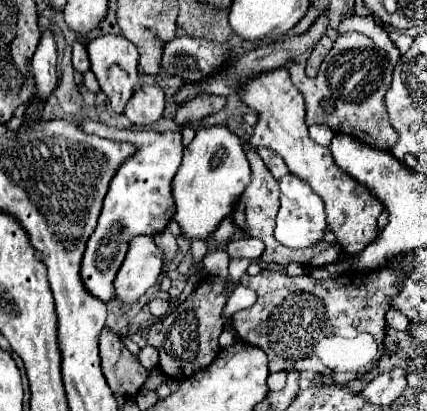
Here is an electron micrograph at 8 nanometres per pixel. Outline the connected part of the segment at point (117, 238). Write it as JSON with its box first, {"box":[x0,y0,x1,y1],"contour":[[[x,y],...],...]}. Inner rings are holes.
{"box":[80,119,182,301],"contour":[[[84,119],[80,129],[86,133],[94,133],[100,137],[116,139],[116,141],[130,141],[136,145],[136,153],[118,169],[114,175],[110,189],[104,197],[104,207],[98,219],[98,227],[86,243],[86,253],[82,259],[82,281],[86,289],[102,301],[114,299],[112,281],[124,261],[128,251],[128,243],[132,237],[146,235],[154,237],[166,229],[170,219],[174,217],[174,197],[172,197],[172,179],[182,161],[182,133],[180,131],[118,131],[106,127],[100,121]]]}

